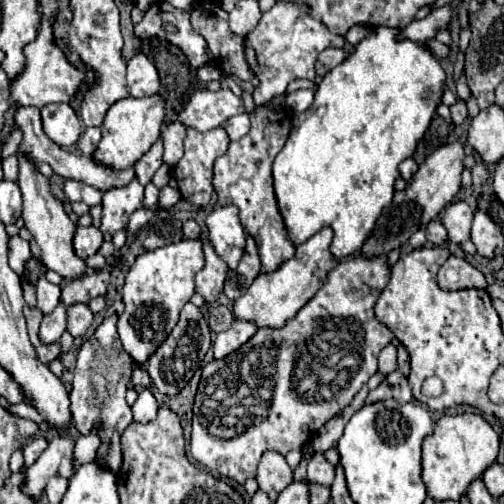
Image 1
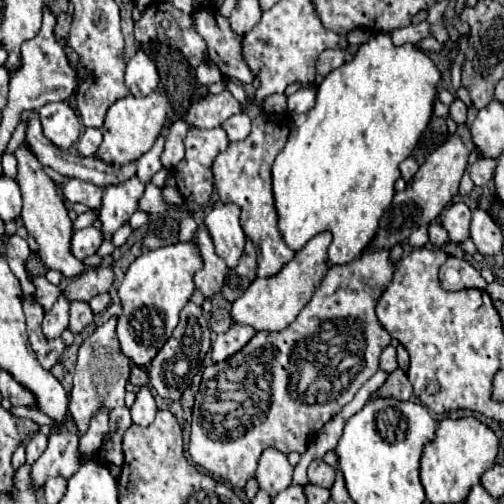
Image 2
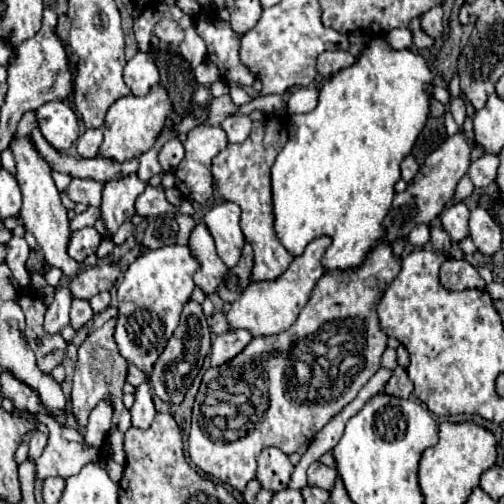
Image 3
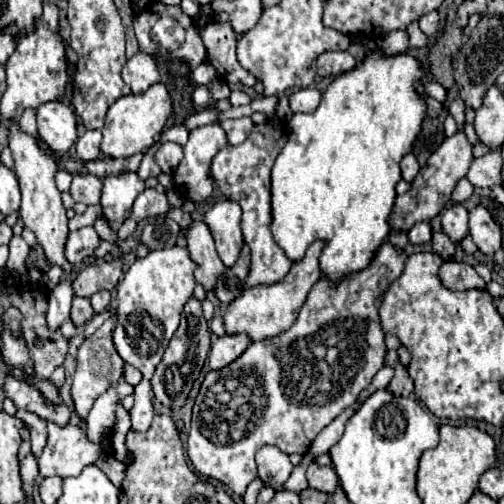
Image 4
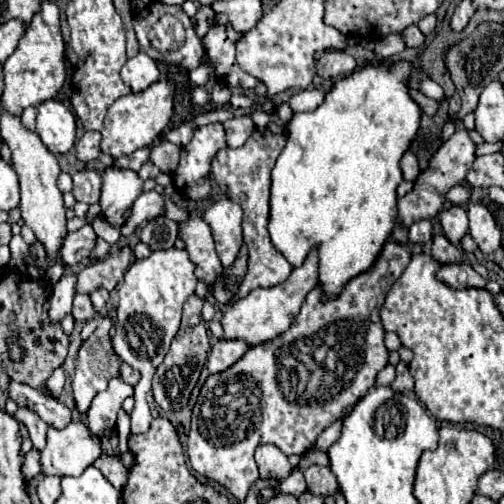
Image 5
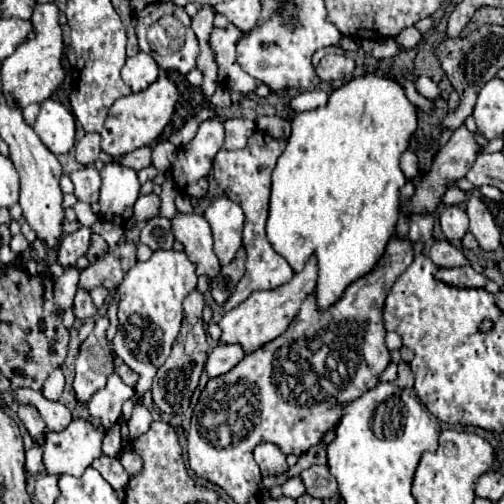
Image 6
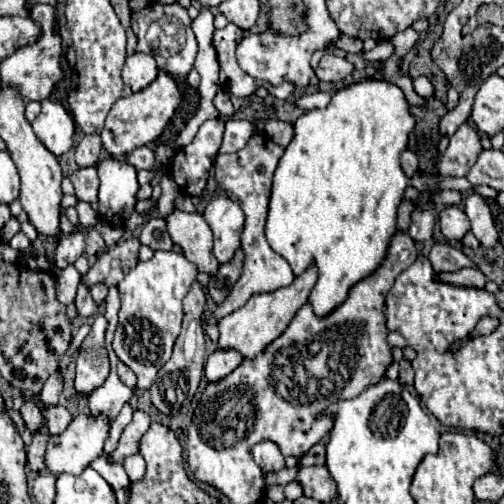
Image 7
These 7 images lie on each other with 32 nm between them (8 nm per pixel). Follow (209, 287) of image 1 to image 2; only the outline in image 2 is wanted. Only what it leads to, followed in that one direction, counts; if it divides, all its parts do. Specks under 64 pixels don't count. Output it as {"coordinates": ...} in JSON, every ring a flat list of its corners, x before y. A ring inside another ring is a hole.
{"coordinates":[[200,226,192,238,192,244,198,246,200,256,202,256,202,270,194,276,196,288,206,296,212,298,216,292,220,292,222,284,224,284,224,276,228,272,228,266,224,264,224,260,216,254,214,250,214,242,206,230,206,226]]}

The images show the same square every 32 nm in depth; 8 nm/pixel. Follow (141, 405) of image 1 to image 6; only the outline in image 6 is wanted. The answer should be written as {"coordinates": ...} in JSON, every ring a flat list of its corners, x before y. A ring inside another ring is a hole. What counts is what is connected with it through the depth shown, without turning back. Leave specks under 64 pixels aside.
{"coordinates":[[156,250,150,260,136,262,136,266,124,276,118,286,120,308,118,308,118,332,112,342,116,356,130,366,138,376,136,392,144,394,150,390,152,380,170,356,170,348,180,332,182,322,182,300,196,288,196,266,184,252],[136,404,134,414,132,414,132,418,130,418,130,422,128,422,126,446,120,446,120,450,118,450,118,454,116,454,116,458,118,458,118,460,122,458,122,454,126,454,126,452,134,452,132,444,134,444,136,436,142,436,144,432,148,432,150,424,152,424,152,416,150,416,150,412,148,412,146,408,142,408,140,404]]}

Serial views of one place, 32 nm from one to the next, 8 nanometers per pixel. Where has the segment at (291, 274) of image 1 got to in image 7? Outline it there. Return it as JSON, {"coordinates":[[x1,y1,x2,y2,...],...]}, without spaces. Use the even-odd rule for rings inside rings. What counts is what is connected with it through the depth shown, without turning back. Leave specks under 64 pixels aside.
{"coordinates":[[310,266,306,272,296,276,290,286,280,288,276,292,268,292,268,294,254,294,242,308,238,308,236,312,224,316,218,322,218,330,220,330,218,348,236,348,236,352,240,352,244,360,252,360,252,356,264,352,264,348,272,340,276,340,276,336,280,336,284,332,284,328,294,318,294,314,308,300,310,290,316,284,316,276,318,276,316,268]]}

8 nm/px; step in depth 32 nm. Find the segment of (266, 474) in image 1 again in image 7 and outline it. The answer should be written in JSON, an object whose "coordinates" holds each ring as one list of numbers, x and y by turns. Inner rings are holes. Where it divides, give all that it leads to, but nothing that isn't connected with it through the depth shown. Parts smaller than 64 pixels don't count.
{"coordinates":[[262,440,258,444,252,446,252,458,254,462,262,468,264,474,270,474,270,472,278,472,284,468,284,456,278,448,278,444,272,444,270,440]]}

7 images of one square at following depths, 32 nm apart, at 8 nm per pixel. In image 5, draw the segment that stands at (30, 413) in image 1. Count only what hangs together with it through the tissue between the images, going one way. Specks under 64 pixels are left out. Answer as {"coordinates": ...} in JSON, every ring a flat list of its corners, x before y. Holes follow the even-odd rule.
{"coordinates":[[70,422,64,430,48,428,48,442,42,450,42,472,80,476,100,454,100,436,92,434,88,424]]}

